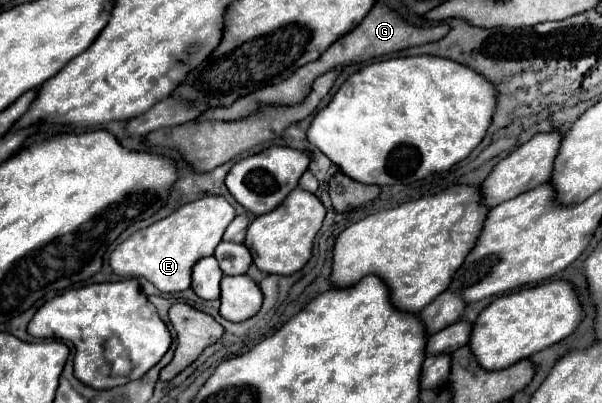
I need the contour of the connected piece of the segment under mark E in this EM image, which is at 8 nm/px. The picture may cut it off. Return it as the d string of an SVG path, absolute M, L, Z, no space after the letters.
M199 198L173 210L167 218L137 230L111 254L111 268L119 276L147 278L161 292L181 292L191 286L191 270L203 256L213 256L227 224L235 218L233 206L225 198Z

